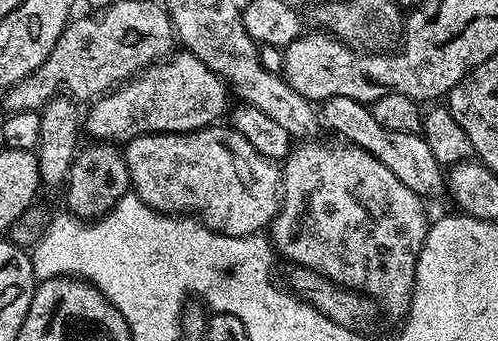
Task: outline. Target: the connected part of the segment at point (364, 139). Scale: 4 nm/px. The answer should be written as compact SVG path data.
M333 97L322 102L320 108L322 124L335 131L342 140L354 147L365 149L372 153L383 165L390 170L413 193L429 200L446 194L446 176L442 166L436 161L429 145L424 141L422 134L411 134L387 130L385 126L379 125L377 119L368 104L361 103L351 97Z

